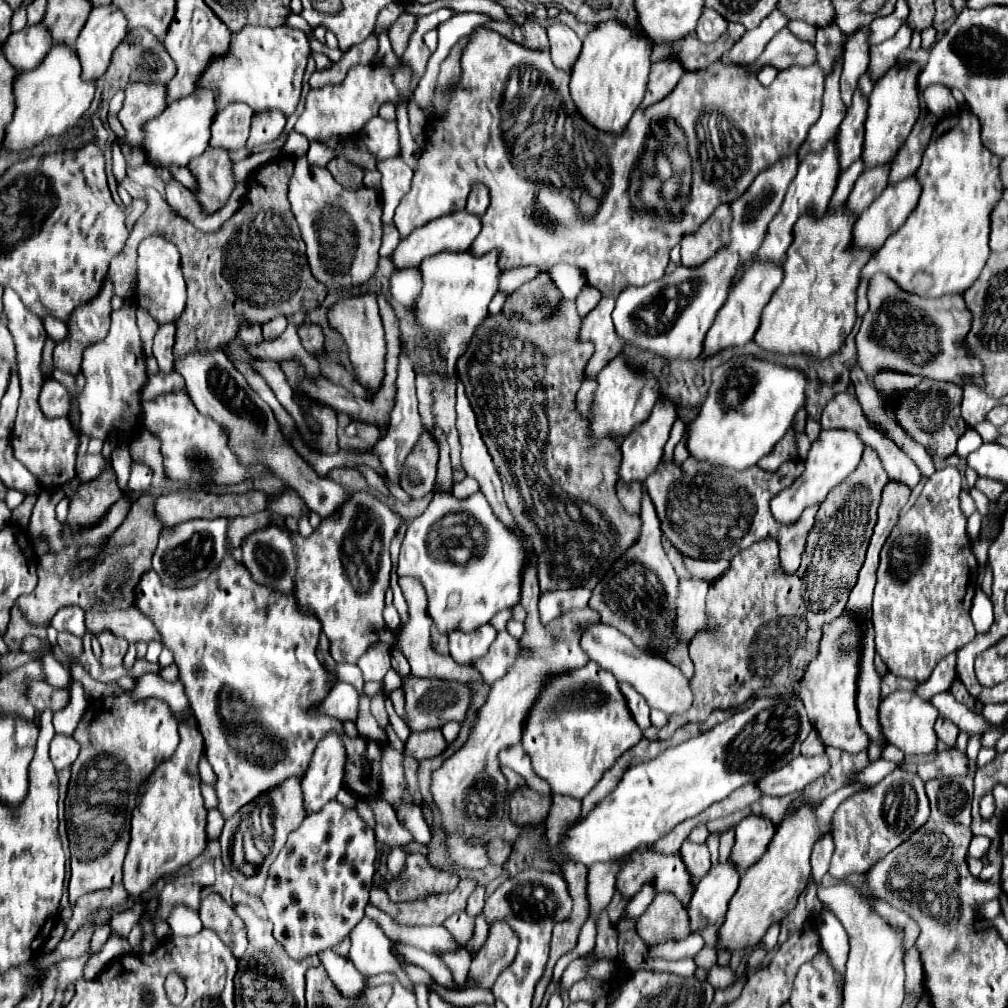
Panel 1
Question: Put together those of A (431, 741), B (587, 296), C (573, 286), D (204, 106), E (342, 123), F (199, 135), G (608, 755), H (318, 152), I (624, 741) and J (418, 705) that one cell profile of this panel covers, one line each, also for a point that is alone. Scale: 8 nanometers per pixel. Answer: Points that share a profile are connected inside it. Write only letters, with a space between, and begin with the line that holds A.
A
B
C
D F
E
G I
H
J

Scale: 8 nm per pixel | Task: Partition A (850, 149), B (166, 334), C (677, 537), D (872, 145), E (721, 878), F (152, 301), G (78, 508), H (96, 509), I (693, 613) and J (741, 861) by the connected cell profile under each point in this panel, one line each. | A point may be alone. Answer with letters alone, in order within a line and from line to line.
A
B
C
D
E
F
G H
I
J

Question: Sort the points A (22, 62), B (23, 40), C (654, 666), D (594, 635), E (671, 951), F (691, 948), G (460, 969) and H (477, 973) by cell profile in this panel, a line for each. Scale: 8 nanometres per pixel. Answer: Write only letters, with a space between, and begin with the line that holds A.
A B
C D
E F
G
H

